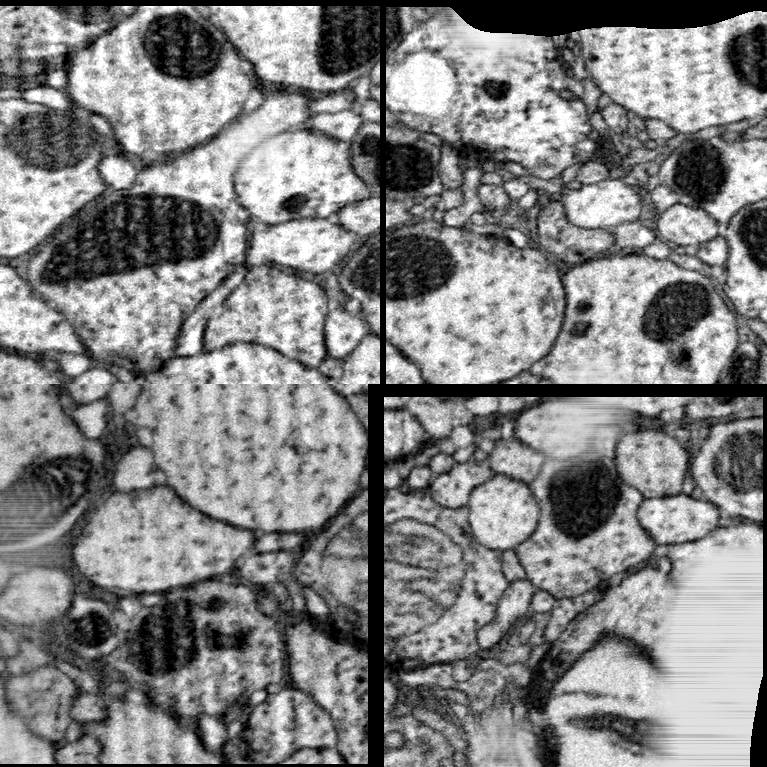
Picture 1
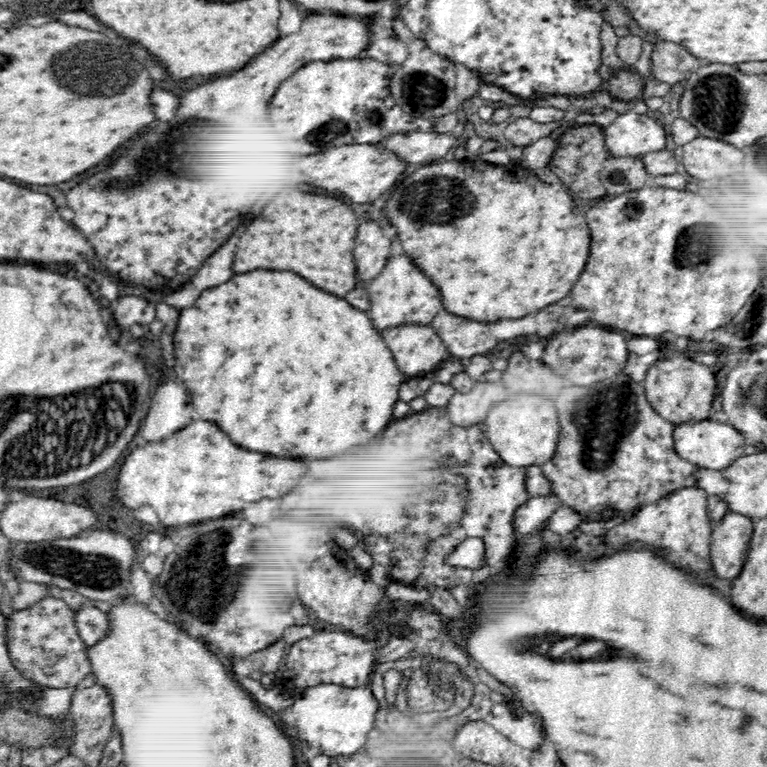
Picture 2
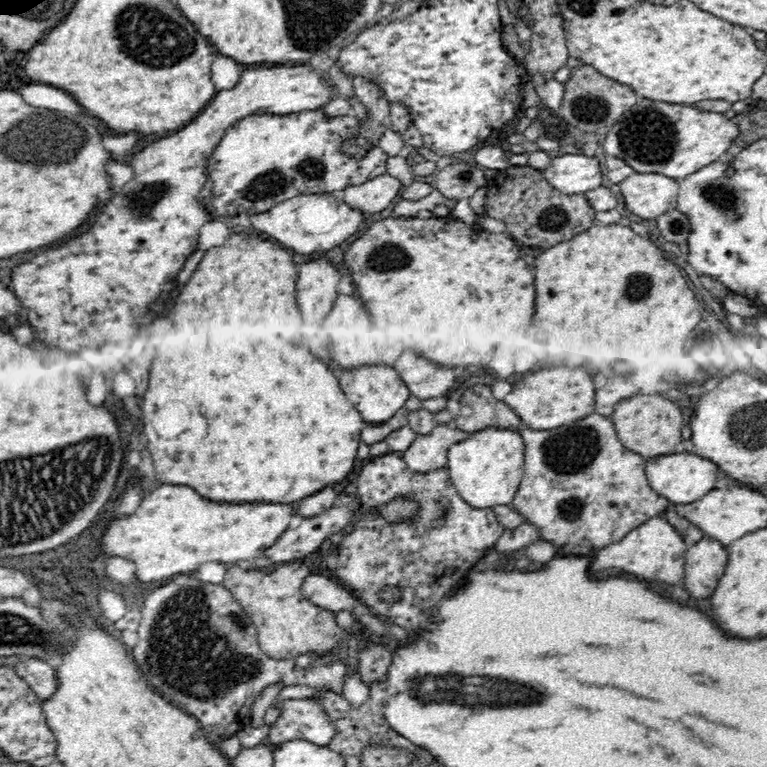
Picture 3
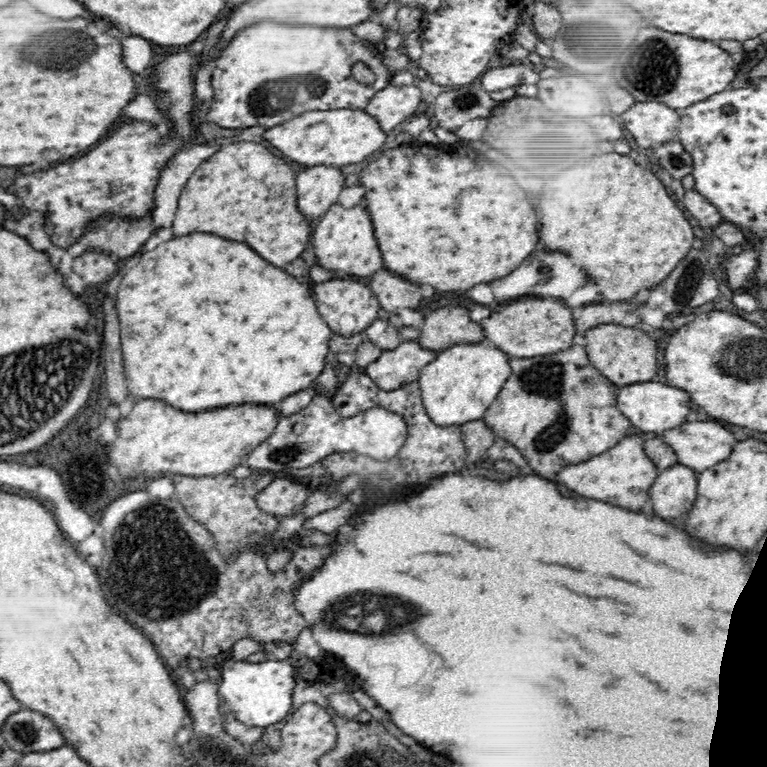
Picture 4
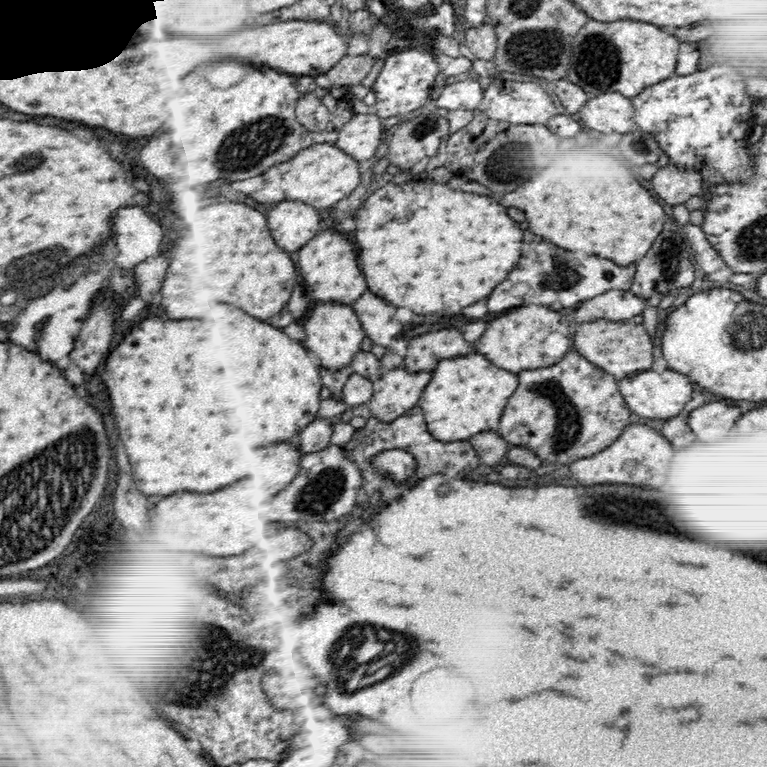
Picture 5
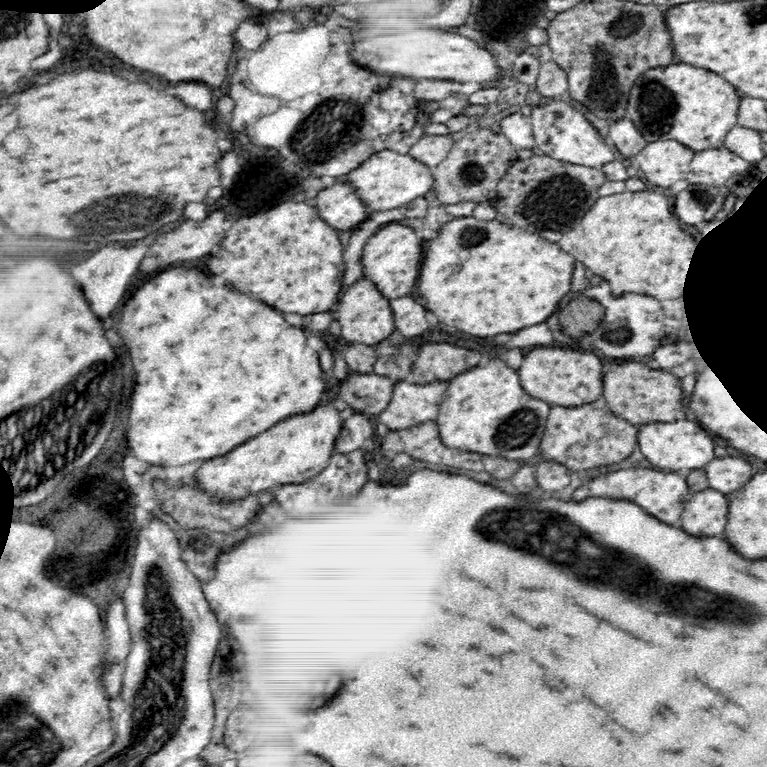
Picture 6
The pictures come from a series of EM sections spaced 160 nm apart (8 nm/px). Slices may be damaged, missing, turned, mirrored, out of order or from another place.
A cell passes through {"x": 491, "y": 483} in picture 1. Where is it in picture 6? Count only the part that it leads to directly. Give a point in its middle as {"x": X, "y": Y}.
{"x": 486, "y": 411}

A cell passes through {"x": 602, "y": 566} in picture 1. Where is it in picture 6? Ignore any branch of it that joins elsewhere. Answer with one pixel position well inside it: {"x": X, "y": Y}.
{"x": 581, "y": 439}

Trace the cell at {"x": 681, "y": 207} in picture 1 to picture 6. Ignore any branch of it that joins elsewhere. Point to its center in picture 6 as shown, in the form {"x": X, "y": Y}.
{"x": 664, "y": 162}

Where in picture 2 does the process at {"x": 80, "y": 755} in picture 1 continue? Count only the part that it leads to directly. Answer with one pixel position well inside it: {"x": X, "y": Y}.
{"x": 91, "y": 710}

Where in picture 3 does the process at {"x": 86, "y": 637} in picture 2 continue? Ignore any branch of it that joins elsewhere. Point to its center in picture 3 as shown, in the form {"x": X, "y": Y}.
{"x": 41, "y": 677}

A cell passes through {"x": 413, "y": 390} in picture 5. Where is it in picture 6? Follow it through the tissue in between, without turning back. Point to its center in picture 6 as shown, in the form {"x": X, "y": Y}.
{"x": 412, "y": 402}

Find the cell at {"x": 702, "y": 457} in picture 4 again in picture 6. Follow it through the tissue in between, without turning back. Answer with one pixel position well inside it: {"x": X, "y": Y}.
{"x": 726, "y": 475}

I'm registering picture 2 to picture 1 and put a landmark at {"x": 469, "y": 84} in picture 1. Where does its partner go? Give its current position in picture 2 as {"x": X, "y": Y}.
{"x": 494, "y": 20}

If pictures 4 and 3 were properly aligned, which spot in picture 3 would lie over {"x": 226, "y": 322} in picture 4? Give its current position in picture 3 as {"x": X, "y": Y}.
{"x": 252, "y": 402}

